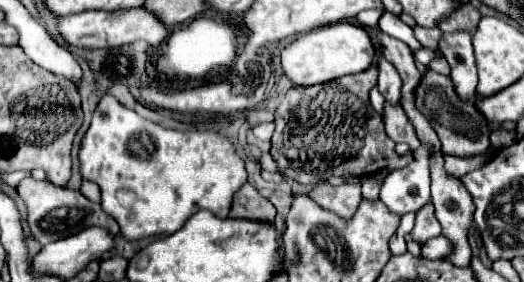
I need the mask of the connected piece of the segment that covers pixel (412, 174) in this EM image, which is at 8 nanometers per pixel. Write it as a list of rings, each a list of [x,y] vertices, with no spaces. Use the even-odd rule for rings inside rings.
[[[421,144],[413,150],[413,162],[405,168],[393,170],[381,188],[379,198],[389,206],[395,214],[407,214],[411,210],[419,210],[429,202],[429,186],[431,186],[431,156],[435,148],[431,144]]]

